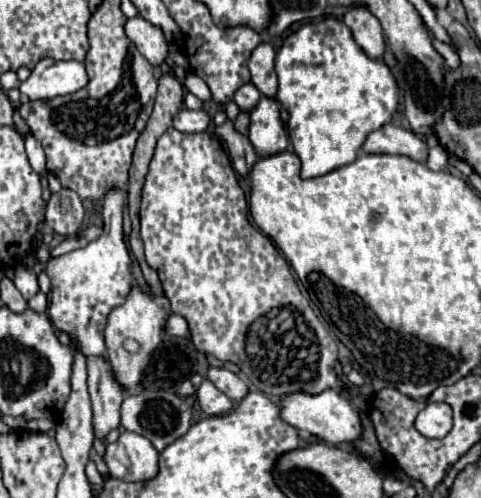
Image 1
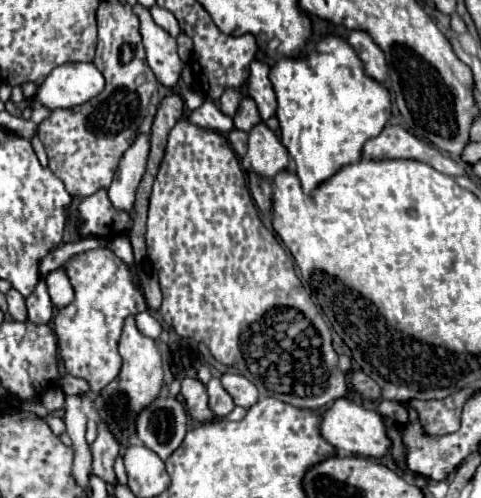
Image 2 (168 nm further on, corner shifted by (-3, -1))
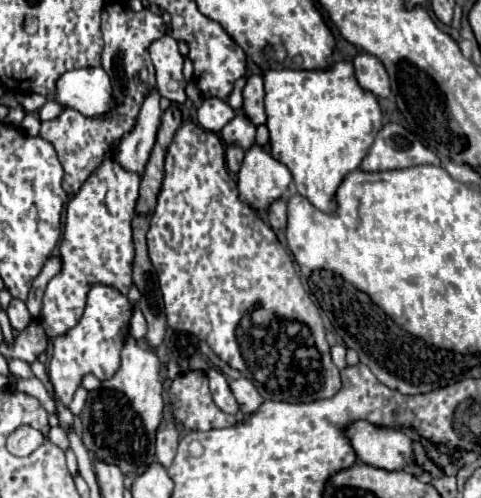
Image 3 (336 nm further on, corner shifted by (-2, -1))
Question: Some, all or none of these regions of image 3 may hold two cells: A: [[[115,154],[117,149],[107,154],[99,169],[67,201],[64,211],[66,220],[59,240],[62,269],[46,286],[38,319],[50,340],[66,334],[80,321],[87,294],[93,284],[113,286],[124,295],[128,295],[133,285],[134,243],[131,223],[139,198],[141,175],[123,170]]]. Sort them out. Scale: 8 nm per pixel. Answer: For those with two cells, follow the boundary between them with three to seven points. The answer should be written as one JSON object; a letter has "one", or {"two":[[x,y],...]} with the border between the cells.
{"A":"one"}

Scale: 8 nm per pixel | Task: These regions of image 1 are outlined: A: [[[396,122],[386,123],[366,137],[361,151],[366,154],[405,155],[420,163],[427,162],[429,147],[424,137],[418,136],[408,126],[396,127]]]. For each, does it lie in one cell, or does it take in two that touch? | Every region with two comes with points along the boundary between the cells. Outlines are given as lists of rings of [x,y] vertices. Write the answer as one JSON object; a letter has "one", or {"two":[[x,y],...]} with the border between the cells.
{"A":"one"}

